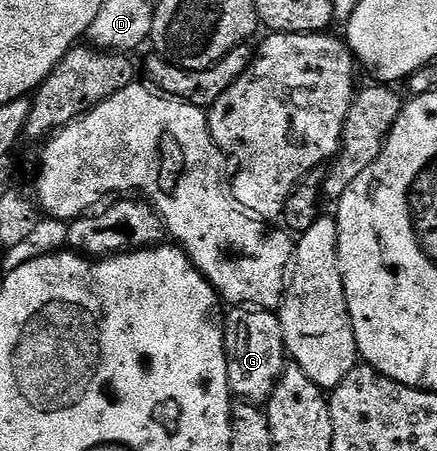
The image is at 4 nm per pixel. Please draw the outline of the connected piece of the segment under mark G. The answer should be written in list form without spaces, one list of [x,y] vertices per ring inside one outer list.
[[[235,307],[223,319],[223,342],[232,394],[238,400],[266,402],[287,366],[287,352],[278,316],[270,310]]]

